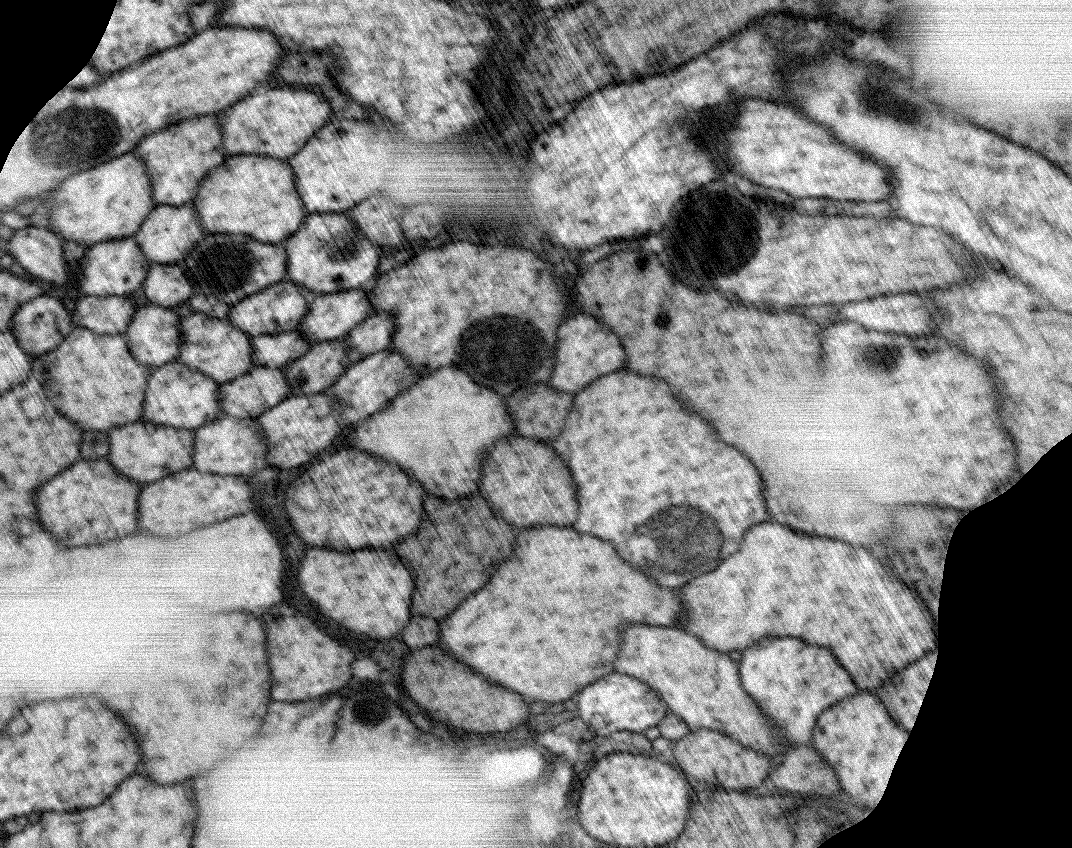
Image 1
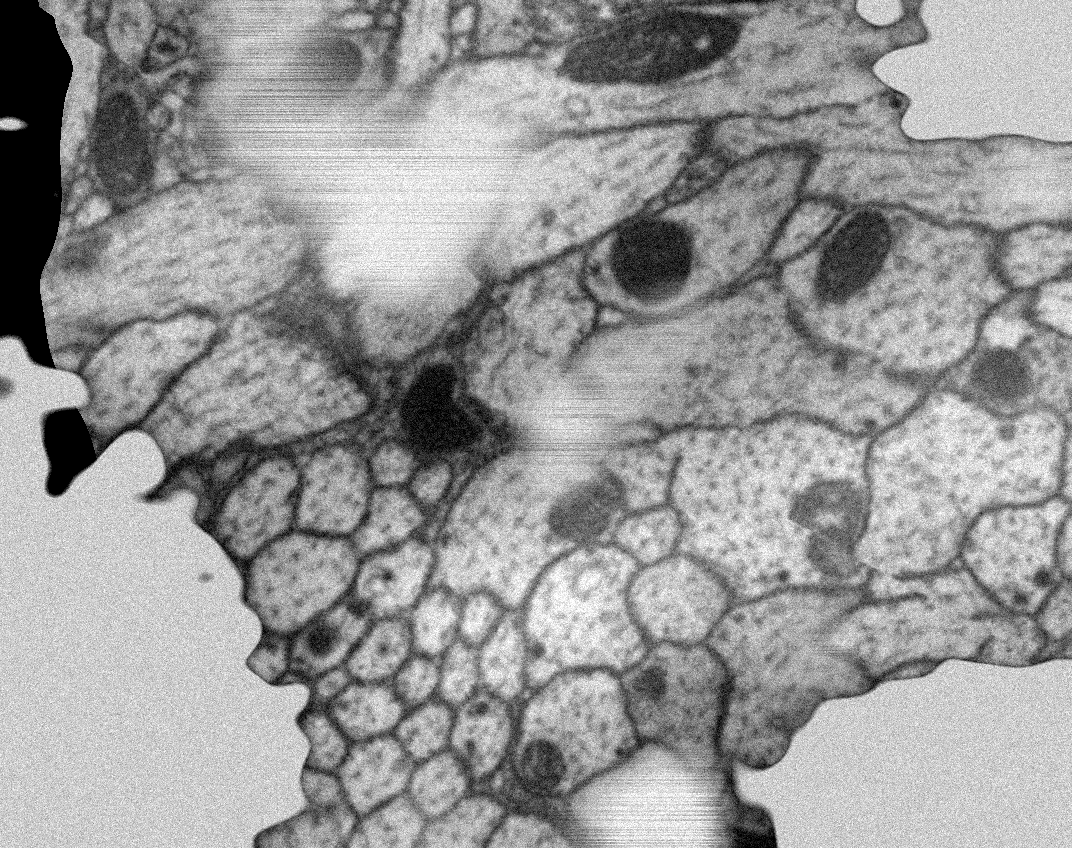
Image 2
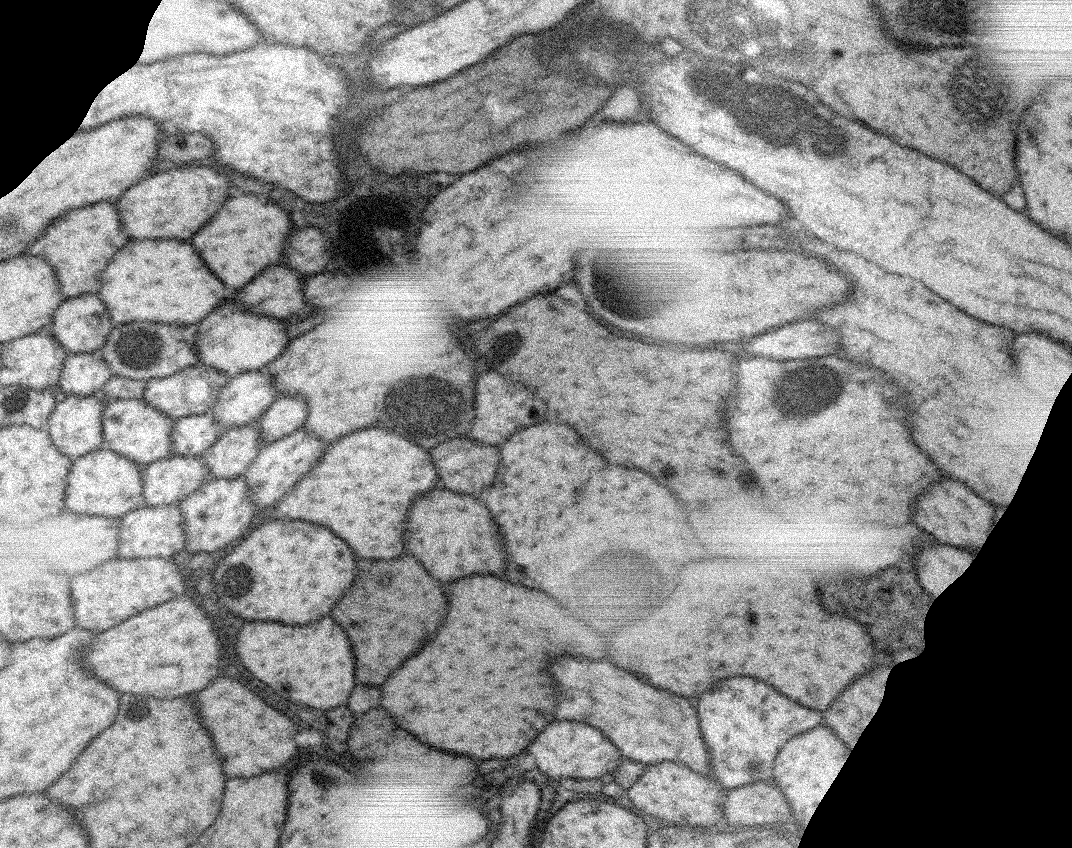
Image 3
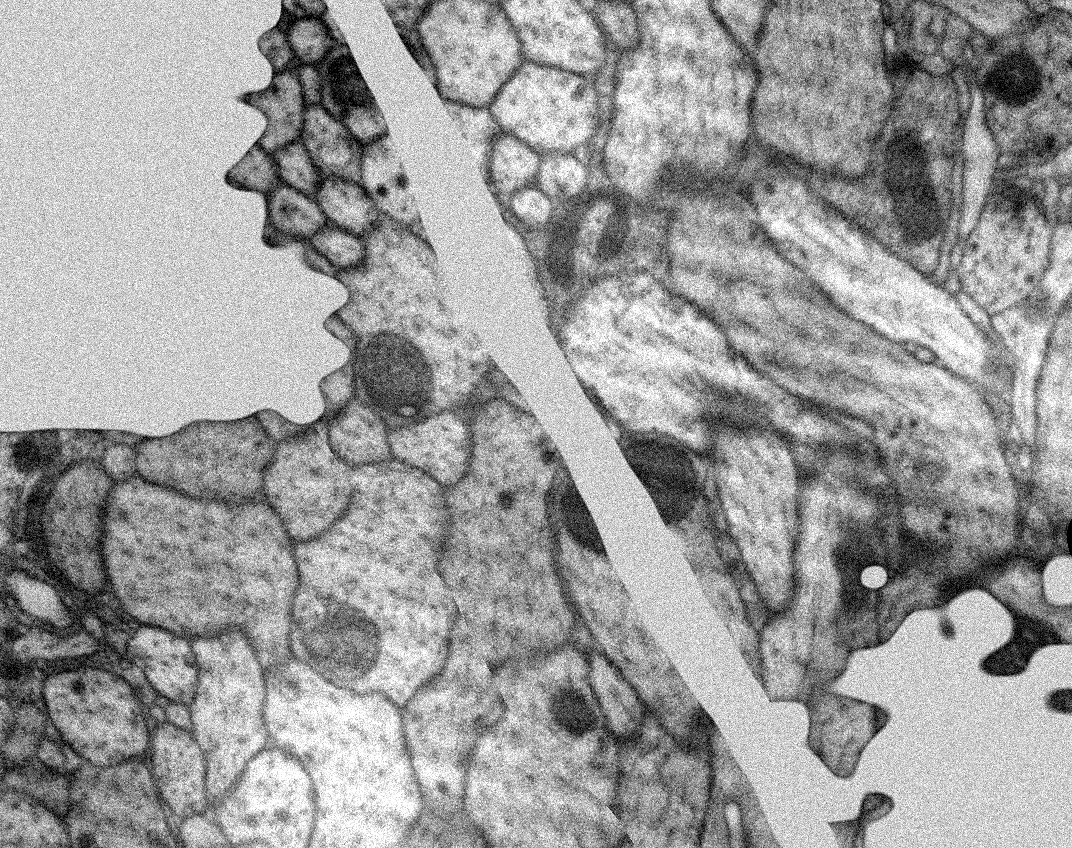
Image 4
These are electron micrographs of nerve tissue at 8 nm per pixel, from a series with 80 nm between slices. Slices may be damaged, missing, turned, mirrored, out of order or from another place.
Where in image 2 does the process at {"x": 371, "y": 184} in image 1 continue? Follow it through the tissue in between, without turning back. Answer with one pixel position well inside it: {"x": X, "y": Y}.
{"x": 333, "y": 498}

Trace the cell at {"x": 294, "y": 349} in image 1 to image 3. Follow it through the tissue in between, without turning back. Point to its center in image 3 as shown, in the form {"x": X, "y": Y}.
{"x": 193, "y": 435}

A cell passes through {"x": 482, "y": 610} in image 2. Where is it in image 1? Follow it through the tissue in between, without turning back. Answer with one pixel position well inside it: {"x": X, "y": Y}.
{"x": 375, "y": 332}

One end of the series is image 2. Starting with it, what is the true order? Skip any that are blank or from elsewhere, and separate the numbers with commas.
2, 3, 4, 1

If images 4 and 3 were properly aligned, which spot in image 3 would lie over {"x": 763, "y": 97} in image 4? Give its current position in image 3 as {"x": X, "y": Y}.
{"x": 328, "y": 44}

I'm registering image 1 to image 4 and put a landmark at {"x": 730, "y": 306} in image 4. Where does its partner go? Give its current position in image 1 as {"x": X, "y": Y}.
{"x": 594, "y": 71}

